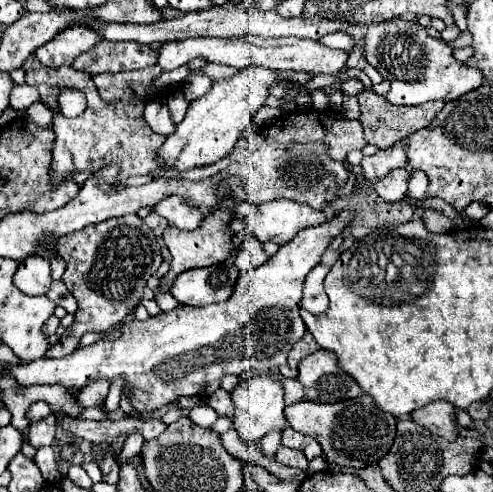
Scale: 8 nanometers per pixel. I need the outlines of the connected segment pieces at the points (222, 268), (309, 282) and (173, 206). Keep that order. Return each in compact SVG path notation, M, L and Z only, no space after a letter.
M232 259L200 269L182 271L174 283L170 293L182 303L192 307L204 307L210 303L226 301L232 295L232 289L238 281L240 273Z
M320 263L316 265L316 269L312 269L312 273L308 273L306 281L304 281L304 297L300 301L300 305L304 305L306 311L310 313L324 313L328 309L328 297L324 291L324 277L330 271L330 263Z
M178 195L164 197L164 199L160 201L160 205L154 207L154 211L156 211L160 217L168 219L168 223L172 223L172 225L176 225L178 229L184 229L184 231L196 229L196 227L202 223L202 219L204 219L204 215L202 215L202 211L200 211L198 207L190 207L190 205L184 203L184 199L178 197Z

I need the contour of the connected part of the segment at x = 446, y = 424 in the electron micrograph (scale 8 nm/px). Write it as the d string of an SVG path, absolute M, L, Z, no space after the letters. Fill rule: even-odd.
M432 401L424 407L414 409L410 415L412 415L414 423L428 429L432 435L440 435L450 441L454 441L458 437L456 415L454 415L454 409L448 401Z

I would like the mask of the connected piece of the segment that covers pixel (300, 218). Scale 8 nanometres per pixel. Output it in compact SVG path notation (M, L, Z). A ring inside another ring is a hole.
M276 199L270 203L258 205L254 213L244 217L244 221L262 243L274 241L278 245L284 245L300 229L324 223L326 215L304 203Z

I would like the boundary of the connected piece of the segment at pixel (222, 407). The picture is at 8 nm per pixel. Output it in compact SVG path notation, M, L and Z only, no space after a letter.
M218 389L216 393L212 393L212 397L208 399L208 405L218 413L218 417L234 419L234 415L236 415L236 407L232 403L232 397L224 389Z

